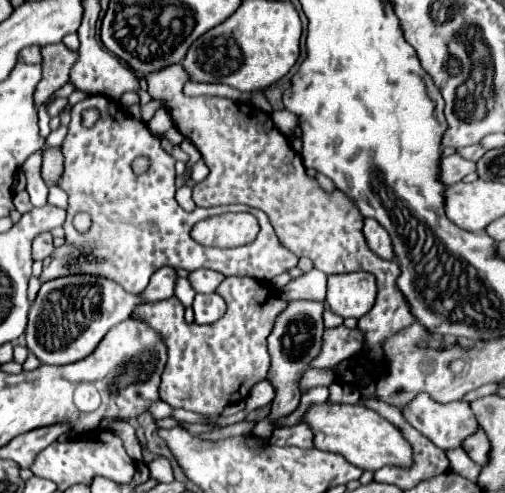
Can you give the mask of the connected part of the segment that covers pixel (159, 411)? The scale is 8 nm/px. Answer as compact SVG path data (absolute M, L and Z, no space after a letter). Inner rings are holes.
M156 400L156 402L152 402L150 406L148 406L148 414L152 414L154 418L166 418L166 416L170 416L170 406L168 404L164 404L164 402L160 402L160 400Z

